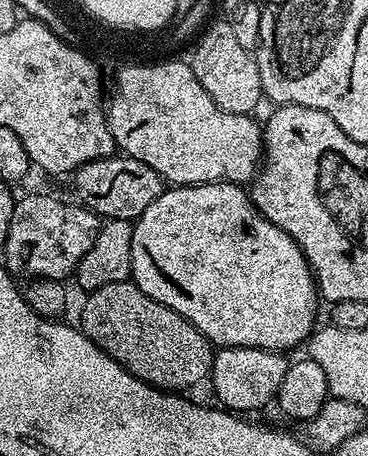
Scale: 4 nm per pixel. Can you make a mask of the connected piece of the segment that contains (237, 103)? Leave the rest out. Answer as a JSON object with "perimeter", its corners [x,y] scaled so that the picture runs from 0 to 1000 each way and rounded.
{"perimeter":[[[622,48],[579,50],[538,79],[541,96],[514,123],[524,169],[546,178],[546,195],[557,195],[557,204],[568,204],[568,213],[579,213],[579,221],[611,239],[611,248],[682,252],[704,217],[717,215],[709,160],[698,151],[693,123],[668,92],[644,86],[644,72]]]}

